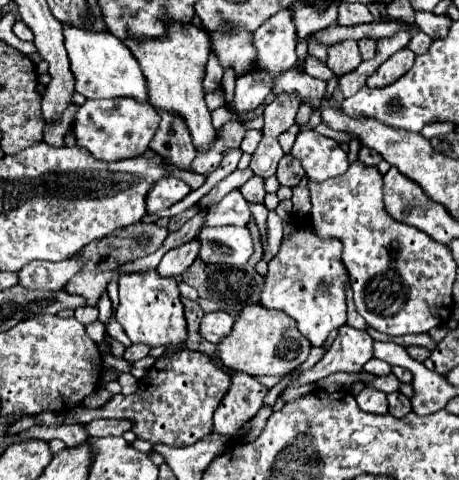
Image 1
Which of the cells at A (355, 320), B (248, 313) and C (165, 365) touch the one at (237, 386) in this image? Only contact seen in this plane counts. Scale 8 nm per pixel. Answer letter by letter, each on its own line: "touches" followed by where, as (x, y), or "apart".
A: apart
B: touches (239, 371)
C: touches (223, 396)

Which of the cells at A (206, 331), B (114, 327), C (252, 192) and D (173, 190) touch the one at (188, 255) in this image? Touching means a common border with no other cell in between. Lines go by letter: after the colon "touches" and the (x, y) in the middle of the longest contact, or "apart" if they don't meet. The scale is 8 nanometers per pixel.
A: apart
B: apart
C: apart
D: apart

